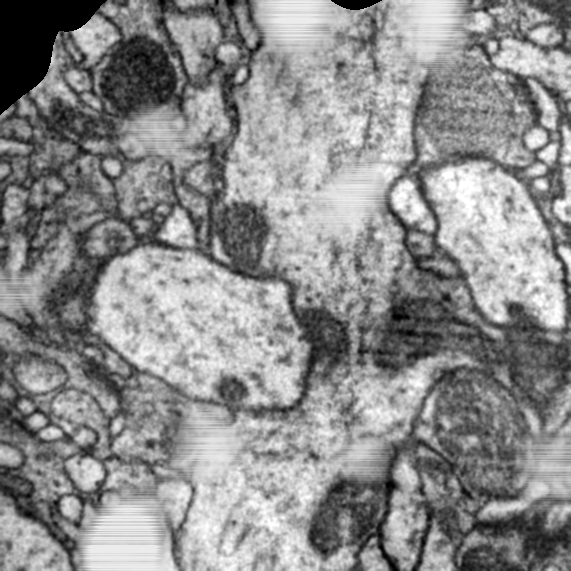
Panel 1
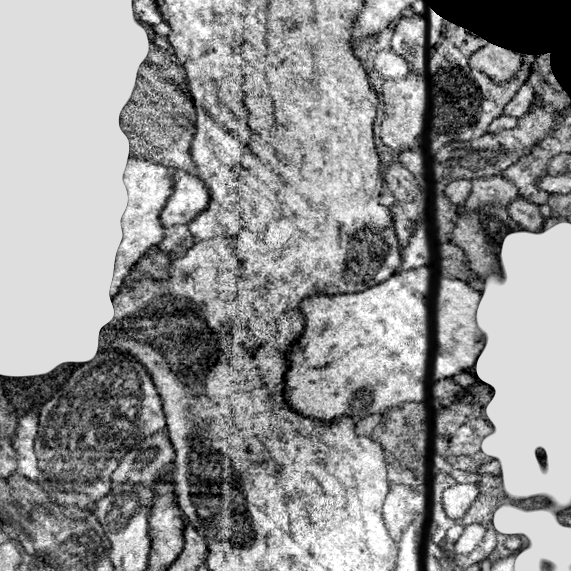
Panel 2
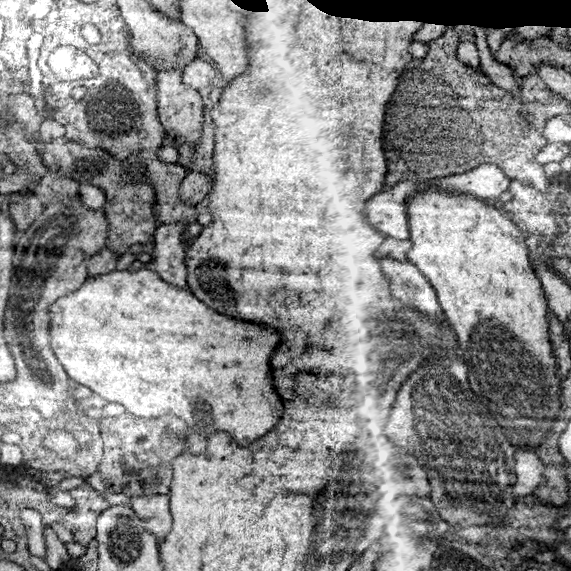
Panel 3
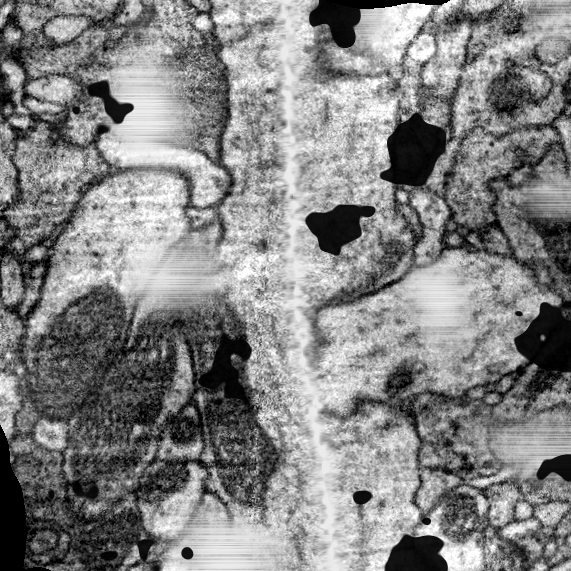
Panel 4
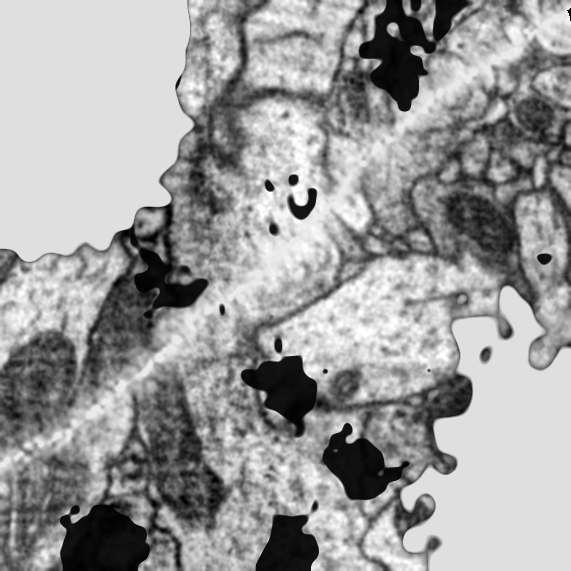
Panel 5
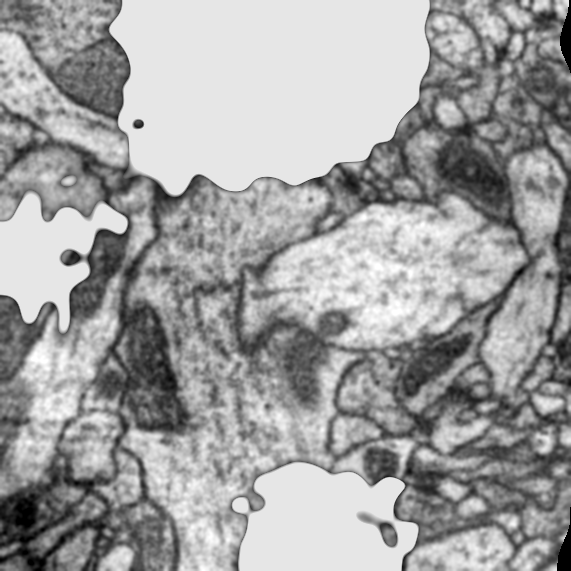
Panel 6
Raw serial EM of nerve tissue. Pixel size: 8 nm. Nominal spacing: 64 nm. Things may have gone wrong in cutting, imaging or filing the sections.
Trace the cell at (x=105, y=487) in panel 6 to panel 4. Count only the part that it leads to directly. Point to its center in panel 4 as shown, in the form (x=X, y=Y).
(x=212, y=512)

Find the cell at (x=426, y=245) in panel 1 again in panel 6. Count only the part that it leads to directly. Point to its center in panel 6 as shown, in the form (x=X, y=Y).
(x=113, y=179)

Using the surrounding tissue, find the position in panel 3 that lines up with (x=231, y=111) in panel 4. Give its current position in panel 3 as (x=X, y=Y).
(x=377, y=139)

